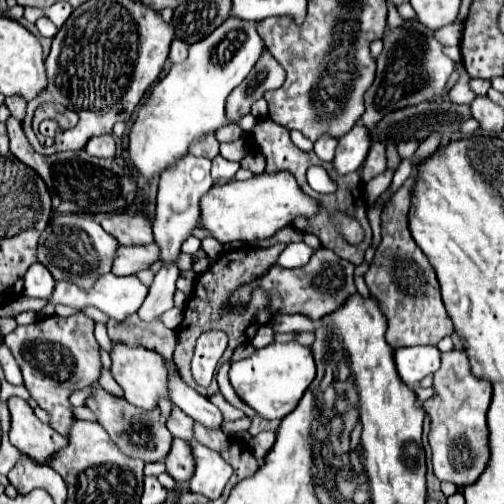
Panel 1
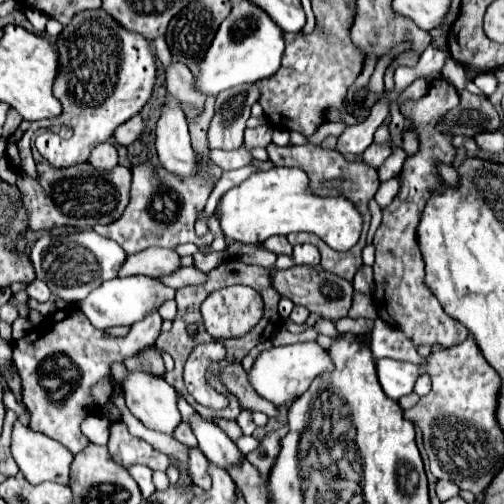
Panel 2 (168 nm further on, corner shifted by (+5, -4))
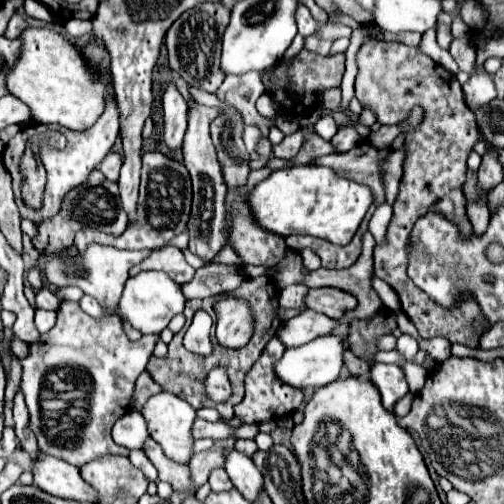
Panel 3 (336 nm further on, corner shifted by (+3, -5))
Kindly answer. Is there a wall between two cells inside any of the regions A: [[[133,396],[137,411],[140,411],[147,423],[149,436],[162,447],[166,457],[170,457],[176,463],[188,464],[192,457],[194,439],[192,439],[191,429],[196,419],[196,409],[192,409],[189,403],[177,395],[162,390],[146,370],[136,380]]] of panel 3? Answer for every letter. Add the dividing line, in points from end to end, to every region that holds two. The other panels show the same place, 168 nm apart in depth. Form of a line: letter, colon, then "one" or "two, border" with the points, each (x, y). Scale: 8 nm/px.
A: two, border (162, 390), (153, 394), (141, 406), (140, 411)

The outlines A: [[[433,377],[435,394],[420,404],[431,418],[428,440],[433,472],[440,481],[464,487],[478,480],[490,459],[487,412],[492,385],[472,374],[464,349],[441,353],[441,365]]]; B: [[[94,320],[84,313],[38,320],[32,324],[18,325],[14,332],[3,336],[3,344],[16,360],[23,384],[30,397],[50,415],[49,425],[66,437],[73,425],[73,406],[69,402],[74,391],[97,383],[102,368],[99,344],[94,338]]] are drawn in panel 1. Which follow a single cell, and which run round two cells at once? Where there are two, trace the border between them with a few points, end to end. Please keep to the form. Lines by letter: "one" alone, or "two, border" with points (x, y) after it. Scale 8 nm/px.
A: one
B: one

